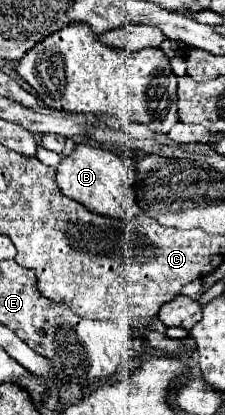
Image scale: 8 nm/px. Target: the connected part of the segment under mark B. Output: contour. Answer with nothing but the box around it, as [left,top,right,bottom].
[56,145,142,221]

